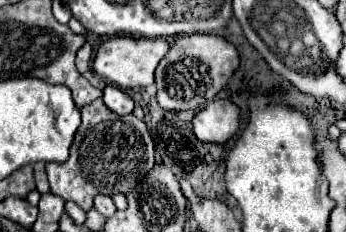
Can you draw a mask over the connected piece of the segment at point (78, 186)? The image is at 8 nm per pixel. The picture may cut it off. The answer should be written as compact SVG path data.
M98 99L80 109L82 125L74 135L70 159L66 163L48 163L48 181L54 195L64 201L74 201L84 211L92 209L92 199L98 193L126 193L154 167L154 143L144 121L134 115L114 115Z

